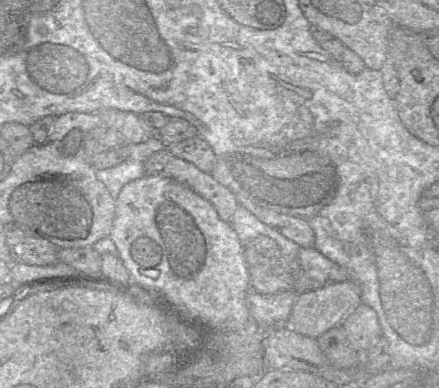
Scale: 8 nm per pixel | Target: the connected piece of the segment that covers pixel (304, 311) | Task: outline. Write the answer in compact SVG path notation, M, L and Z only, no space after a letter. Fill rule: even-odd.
M353 280L327 284L298 296L286 326L297 333L317 339L329 329L339 326L361 304L361 289Z

